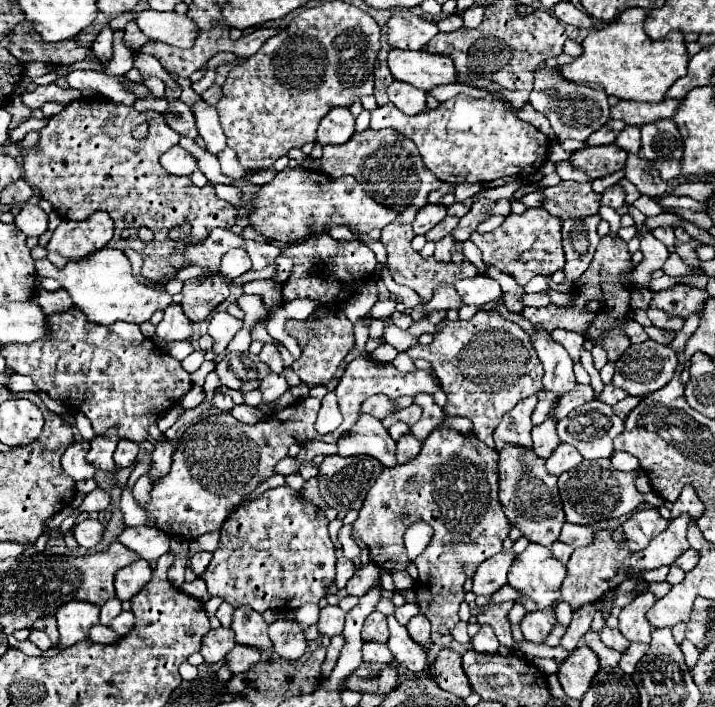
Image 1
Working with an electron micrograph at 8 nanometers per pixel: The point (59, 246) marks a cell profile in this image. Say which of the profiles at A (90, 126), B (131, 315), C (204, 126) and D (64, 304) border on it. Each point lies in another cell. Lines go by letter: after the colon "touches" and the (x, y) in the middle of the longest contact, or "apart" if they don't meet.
A: touches (89, 217)
B: touches (74, 261)
C: apart
D: apart

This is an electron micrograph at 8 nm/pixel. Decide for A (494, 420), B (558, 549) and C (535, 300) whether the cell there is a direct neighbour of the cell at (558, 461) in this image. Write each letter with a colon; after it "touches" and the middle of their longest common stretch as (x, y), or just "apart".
A: apart
B: apart
C: apart

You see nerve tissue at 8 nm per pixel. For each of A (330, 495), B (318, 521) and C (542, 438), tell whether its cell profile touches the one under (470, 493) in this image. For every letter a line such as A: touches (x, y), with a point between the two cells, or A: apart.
A: touches (370, 488)
B: apart
C: apart

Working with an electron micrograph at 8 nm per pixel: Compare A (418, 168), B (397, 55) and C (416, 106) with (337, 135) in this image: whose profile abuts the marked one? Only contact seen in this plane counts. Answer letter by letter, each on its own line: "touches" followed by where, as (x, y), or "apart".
A: touches (340, 143)
B: apart
C: apart

